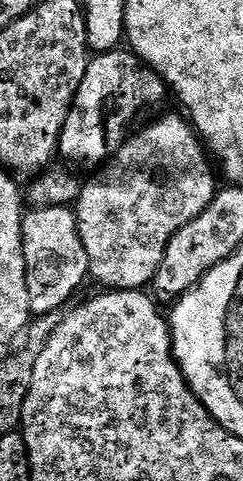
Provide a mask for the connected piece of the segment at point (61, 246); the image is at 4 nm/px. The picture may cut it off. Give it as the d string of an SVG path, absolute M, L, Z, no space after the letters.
M60 205L45 209L33 209L25 213L23 223L23 255L27 271L27 295L29 296L30 314L56 313L77 293L77 288L89 277L87 251L79 239L77 214L72 208Z

